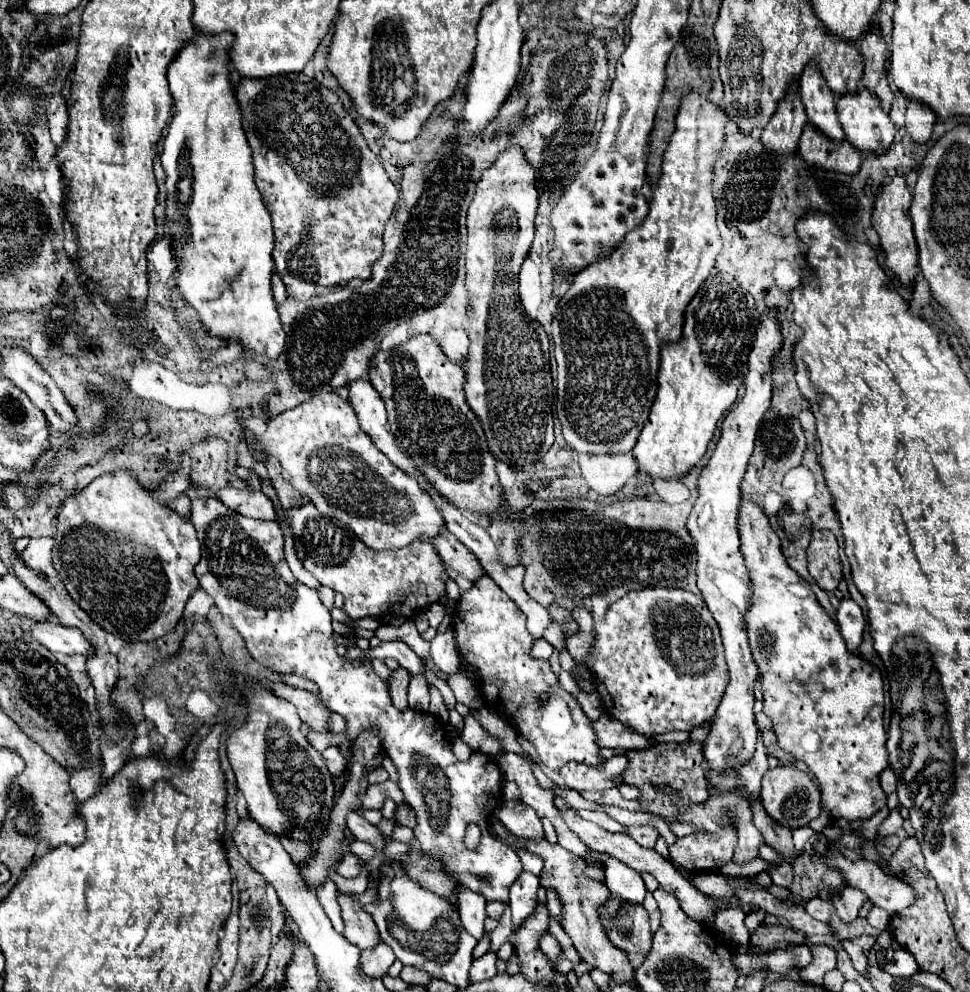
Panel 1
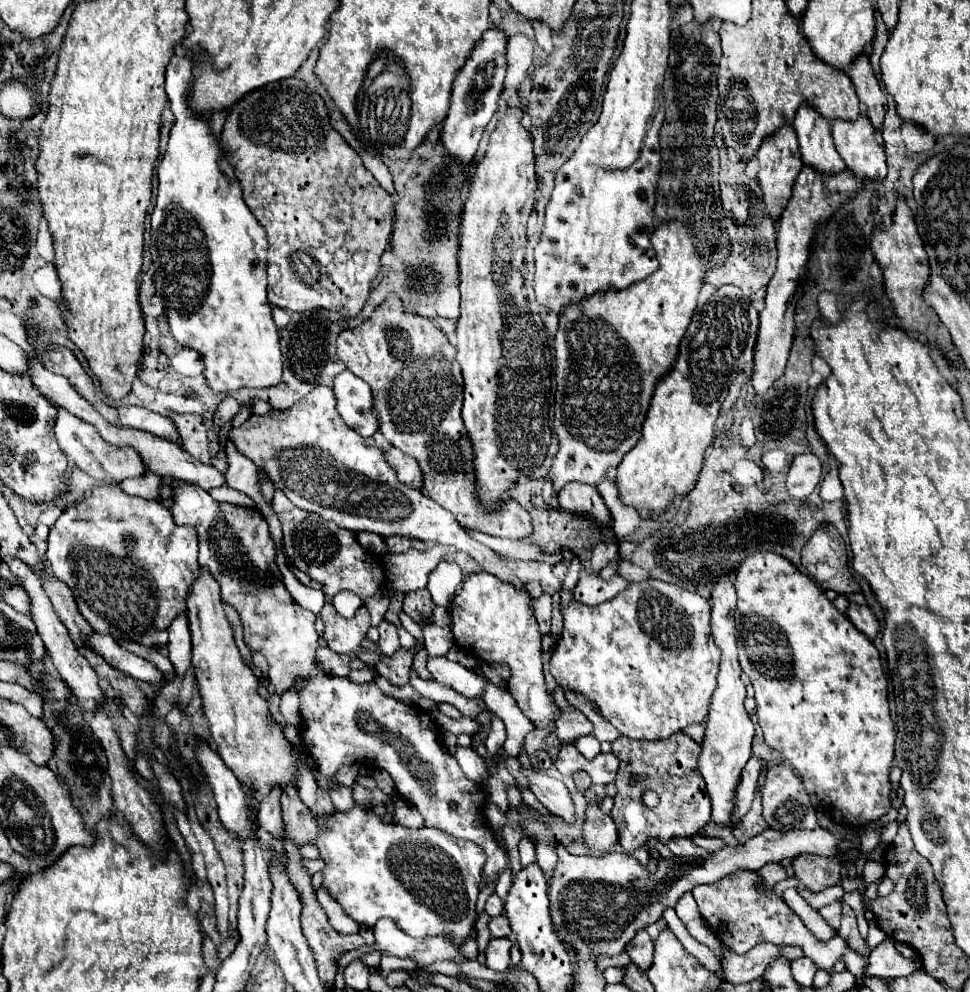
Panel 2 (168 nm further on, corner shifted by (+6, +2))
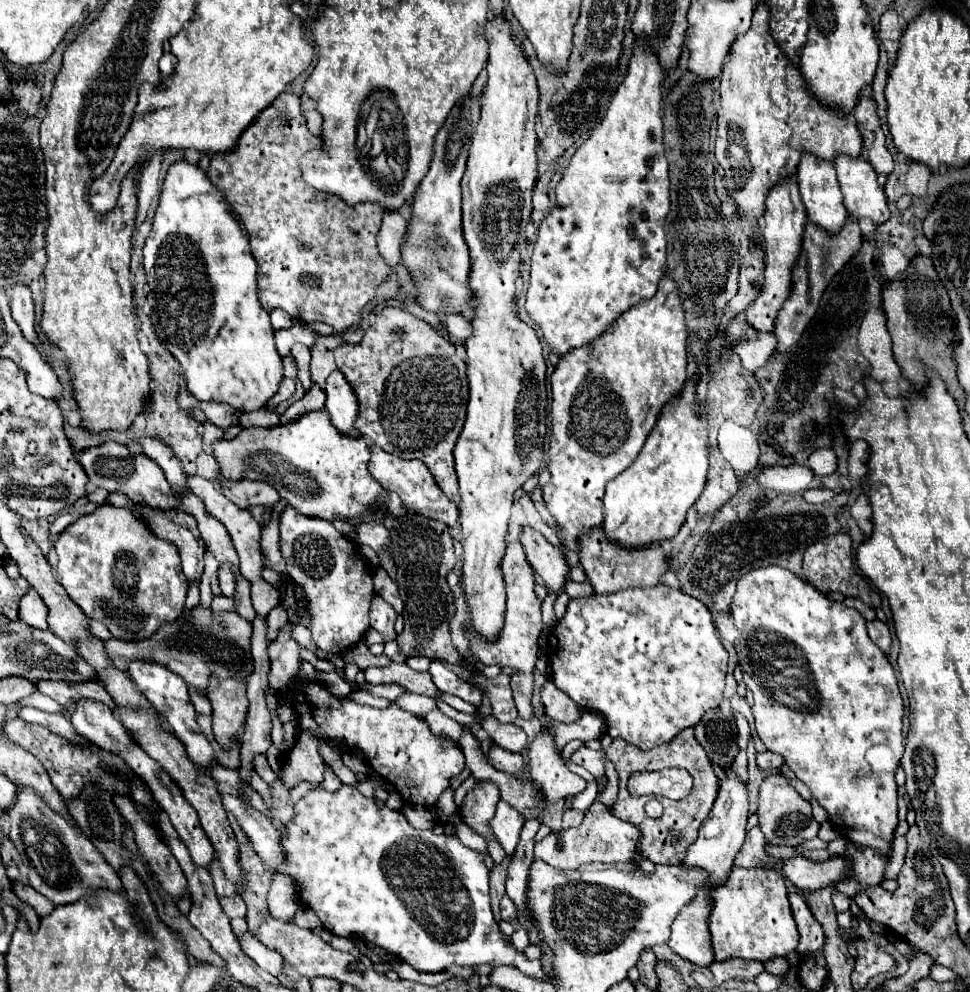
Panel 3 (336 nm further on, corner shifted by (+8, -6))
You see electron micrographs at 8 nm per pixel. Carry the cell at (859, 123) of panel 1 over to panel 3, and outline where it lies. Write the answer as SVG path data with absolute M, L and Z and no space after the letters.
M840 156L836 162L838 184L844 196L844 206L852 220L870 218L874 224L884 224L890 218L886 196L878 186L874 168L862 156L852 160Z

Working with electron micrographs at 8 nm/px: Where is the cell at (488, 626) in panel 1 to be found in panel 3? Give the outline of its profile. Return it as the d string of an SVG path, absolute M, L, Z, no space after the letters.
M512 522L510 524L510 536L508 536L508 550L502 560L502 574L506 582L506 596L508 596L508 608L506 608L506 624L500 632L500 638L494 644L484 642L472 628L468 630L468 636L472 638L472 652L474 656L484 662L486 666L498 664L498 666L512 666L520 670L518 674L512 676L512 692L514 692L514 702L518 708L520 718L532 718L532 688L534 688L534 664L538 660L538 636L542 632L542 614L540 614L540 600L534 594L534 576L532 576L532 566L528 564L524 556L524 546L520 544L520 532L522 526Z

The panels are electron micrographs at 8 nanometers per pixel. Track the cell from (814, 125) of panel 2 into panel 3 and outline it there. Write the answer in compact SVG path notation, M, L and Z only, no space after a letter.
M804 154L800 160L800 166L798 166L798 188L800 188L800 196L802 196L810 222L814 222L818 228L822 228L828 234L836 234L836 232L840 232L840 228L844 228L848 212L842 204L842 192L840 192L838 180L836 180L836 170L830 162Z

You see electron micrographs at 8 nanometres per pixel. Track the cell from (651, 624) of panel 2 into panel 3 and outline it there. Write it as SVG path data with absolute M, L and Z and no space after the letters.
M630 588L608 596L574 598L564 618L552 626L548 644L546 656L556 688L582 708L600 714L612 738L624 738L642 750L670 742L678 732L698 724L708 710L722 702L728 652L718 640L710 610L676 588Z

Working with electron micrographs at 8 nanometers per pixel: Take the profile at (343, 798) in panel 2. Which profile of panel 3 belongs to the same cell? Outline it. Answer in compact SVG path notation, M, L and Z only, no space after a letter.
M326 766L326 772L324 772L324 782L322 782L322 788L328 790L328 792L336 792L338 788L342 786L340 778L330 770L330 766Z

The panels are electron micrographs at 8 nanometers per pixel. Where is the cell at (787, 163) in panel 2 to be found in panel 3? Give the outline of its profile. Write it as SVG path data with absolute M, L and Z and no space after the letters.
M796 178L784 180L768 192L766 198L766 214L764 214L764 250L766 250L766 268L764 268L764 286L758 300L746 308L746 320L758 332L770 332L776 326L776 312L780 312L780 304L784 304L784 296L788 296L788 284L792 284L792 264L796 264L796 256L800 256L800 240L804 240L804 224L806 210L800 200Z

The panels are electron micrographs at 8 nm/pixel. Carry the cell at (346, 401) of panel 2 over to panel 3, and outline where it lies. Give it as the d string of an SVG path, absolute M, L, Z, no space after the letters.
M334 370L326 380L326 410L330 414L332 424L346 434L354 428L354 420L358 416L358 400L352 386L346 384L346 378L340 370Z

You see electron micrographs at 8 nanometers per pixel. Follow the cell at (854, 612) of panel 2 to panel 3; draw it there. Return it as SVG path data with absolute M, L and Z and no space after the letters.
M880 620L868 622L868 634L870 634L872 642L882 648L882 652L888 652L890 650L890 646L892 646L892 634L890 634L888 624L884 624Z

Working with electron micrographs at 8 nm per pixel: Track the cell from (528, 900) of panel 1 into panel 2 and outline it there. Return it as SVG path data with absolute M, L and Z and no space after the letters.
M523 836L519 842L518 848L522 867L526 867L535 861L534 840L530 840L530 838Z

